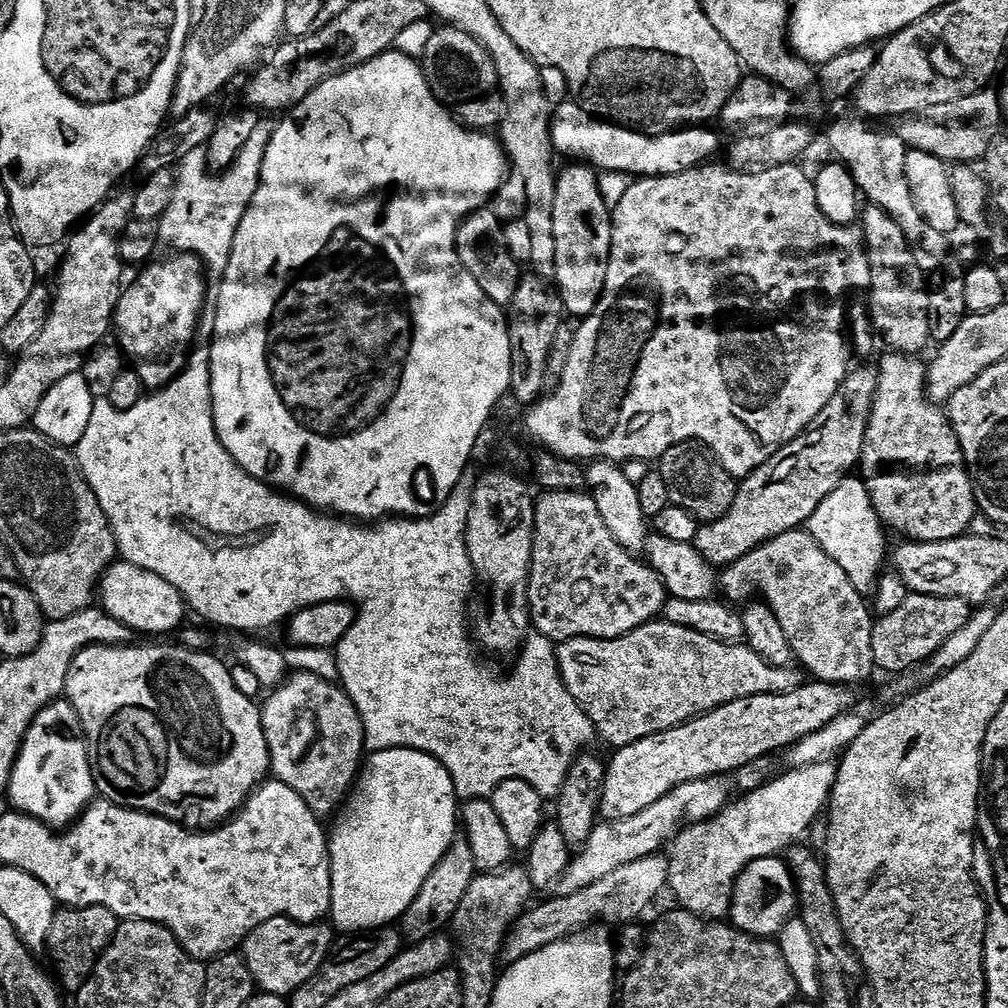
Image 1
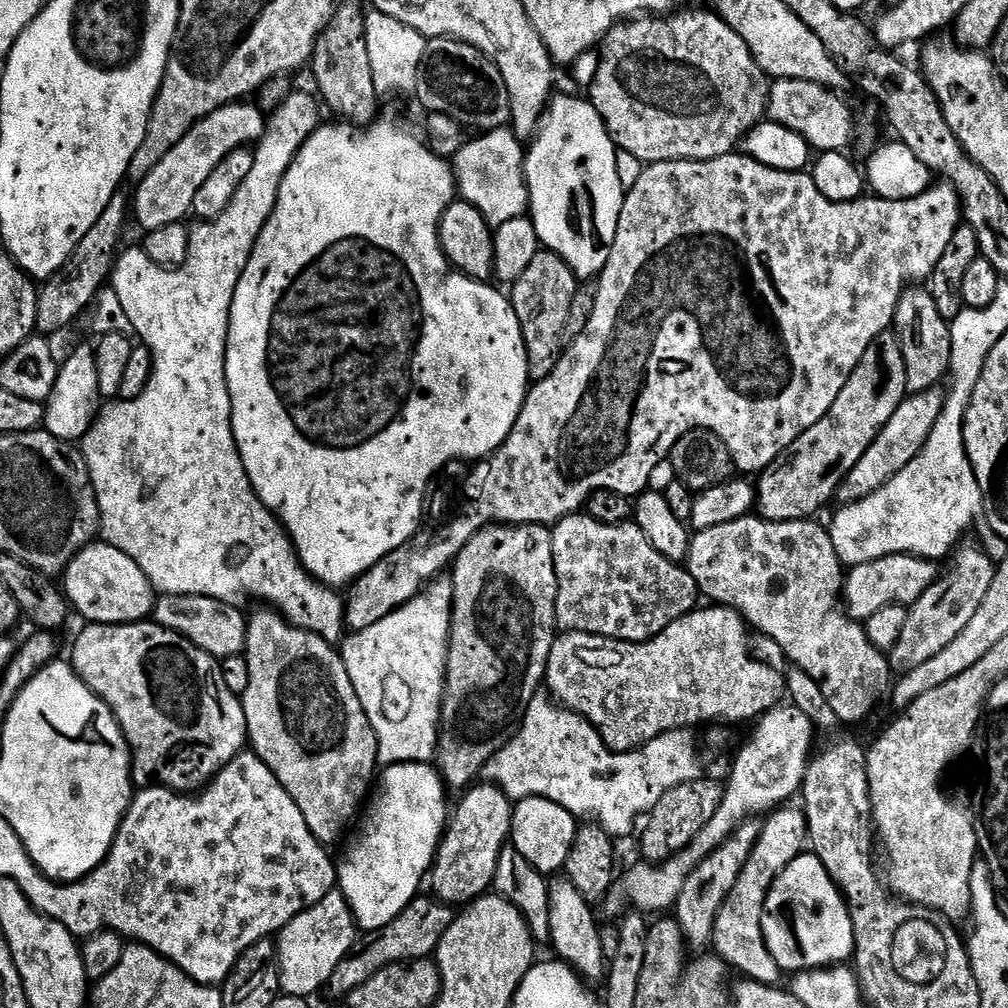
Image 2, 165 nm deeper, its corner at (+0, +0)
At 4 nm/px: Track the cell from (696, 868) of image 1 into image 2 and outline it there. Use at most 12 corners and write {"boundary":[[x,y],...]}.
{"boundary":[[781,806],[714,922],[711,947],[760,984],[782,973],[762,934],[770,886],[805,851],[807,818]]}

